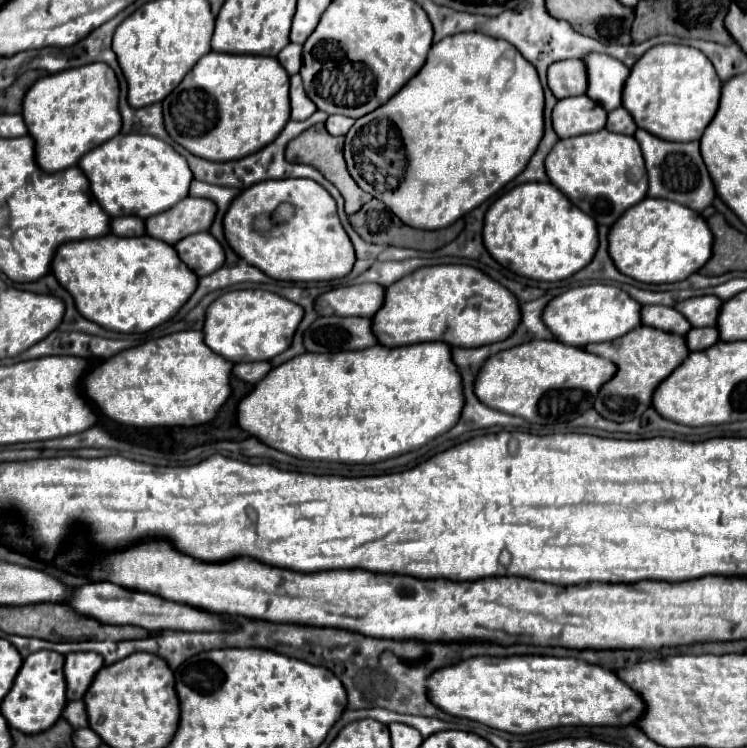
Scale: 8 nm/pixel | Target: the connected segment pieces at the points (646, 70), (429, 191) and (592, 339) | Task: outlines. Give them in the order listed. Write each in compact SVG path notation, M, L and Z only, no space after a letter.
M663 43L645 51L645 55L631 67L631 73L623 87L623 107L631 113L639 129L645 129L665 141L699 141L705 127L713 119L719 107L721 81L713 71L709 59L689 45Z
M457 33L445 37L431 45L421 71L397 95L379 109L357 119L347 133L347 149L351 149L351 139L373 119L387 119L393 123L407 157L403 179L389 189L387 185L379 187L377 183L367 183L353 161L349 163L351 173L367 193L381 199L405 225L429 231L443 229L493 197L527 167L543 137L543 105L543 87L537 71L511 43L483 33Z
M593 283L593 285L573 287L563 295L551 299L543 309L543 323L555 335L555 339L559 339L559 343L585 347L589 343L603 343L617 339L629 333L631 329L635 329L637 325L641 325L639 311L641 305L619 287Z

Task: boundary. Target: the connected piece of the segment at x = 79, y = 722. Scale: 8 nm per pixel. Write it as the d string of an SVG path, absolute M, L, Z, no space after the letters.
M69 701L65 711L63 711L63 717L73 725L73 729L81 729L81 727L89 725L83 701Z

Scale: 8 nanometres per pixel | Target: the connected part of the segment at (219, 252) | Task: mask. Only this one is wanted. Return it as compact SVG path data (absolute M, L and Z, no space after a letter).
M211 233L189 235L175 245L175 251L197 277L211 275L225 261L223 247Z

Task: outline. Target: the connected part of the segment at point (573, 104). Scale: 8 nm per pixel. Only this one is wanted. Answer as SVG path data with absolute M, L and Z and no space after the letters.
M577 95L557 101L551 119L553 129L559 137L575 137L603 129L607 111L587 95Z

